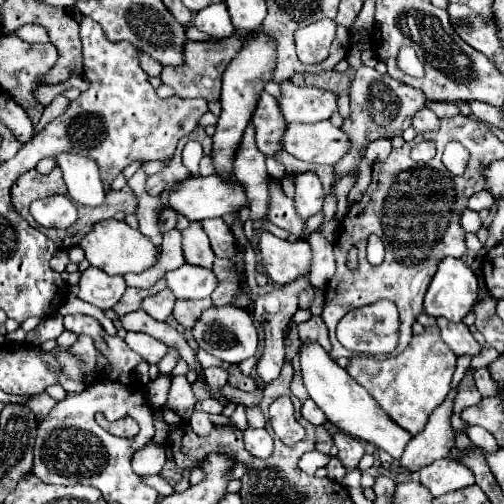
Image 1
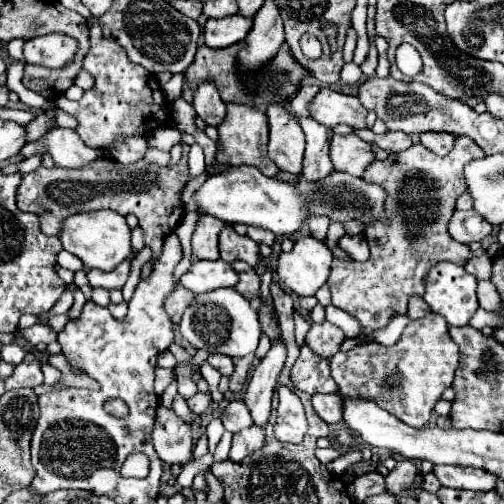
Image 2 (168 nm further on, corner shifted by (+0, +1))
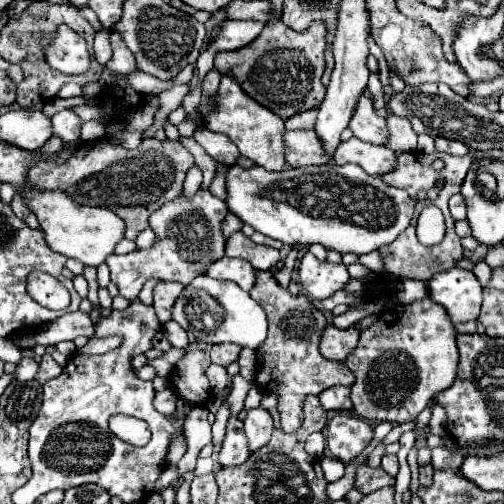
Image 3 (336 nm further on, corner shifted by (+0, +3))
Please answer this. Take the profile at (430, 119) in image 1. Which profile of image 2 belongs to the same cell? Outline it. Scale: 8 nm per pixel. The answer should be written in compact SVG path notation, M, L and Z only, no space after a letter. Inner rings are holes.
M421 133L421 143L441 157L453 149L453 141L455 137L451 137L449 133Z

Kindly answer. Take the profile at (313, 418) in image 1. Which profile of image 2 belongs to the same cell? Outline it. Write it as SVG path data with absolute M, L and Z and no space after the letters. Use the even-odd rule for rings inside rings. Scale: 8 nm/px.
M339 393L313 395L313 407L315 407L317 415L329 425L343 421L343 417L341 417L341 401L343 401L343 397Z

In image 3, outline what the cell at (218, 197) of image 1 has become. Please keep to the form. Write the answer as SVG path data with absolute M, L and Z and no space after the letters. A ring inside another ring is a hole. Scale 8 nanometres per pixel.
M231 165L225 179L227 187L227 209L237 215L243 223L251 225L255 231L279 239L287 245L311 245L321 243L327 249L335 249L339 253L369 253L379 249L381 245L391 243L411 221L415 201L403 189L395 189L383 183L381 177L367 175L357 165L311 165L301 169L283 169L277 173L265 171L259 165L249 169Z

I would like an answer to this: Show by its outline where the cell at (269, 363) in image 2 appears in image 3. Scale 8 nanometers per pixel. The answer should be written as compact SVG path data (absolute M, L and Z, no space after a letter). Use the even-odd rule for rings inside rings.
M259 405L255 409L249 409L243 423L245 423L245 433L247 433L247 439L249 439L251 451L257 451L265 443L269 443L271 431L273 431L273 419L271 419L271 415L265 407Z

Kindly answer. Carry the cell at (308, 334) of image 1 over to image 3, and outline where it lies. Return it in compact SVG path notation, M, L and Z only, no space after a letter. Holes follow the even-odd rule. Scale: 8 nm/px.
M329 325L323 329L319 351L325 359L343 361L345 355L349 355L349 351L353 351L353 347L357 347L357 341L359 341L357 329L353 329L353 327L337 329L337 327Z

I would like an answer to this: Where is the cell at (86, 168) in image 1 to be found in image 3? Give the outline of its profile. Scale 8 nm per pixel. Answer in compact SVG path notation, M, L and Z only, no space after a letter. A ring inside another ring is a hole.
M69 109L59 111L57 115L53 115L51 123L53 123L53 137L63 139L65 145L79 139L79 131L81 131L83 121L77 115L73 115L73 111L69 111Z

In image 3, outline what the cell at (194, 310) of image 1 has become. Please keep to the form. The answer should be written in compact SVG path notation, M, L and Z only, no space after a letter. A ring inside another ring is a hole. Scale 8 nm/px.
M159 283L155 287L155 295L153 295L153 307L155 307L155 313L157 313L157 319L161 323L167 323L171 321L171 313L173 313L173 305L177 301L177 297L181 295L183 291L183 285L181 283Z

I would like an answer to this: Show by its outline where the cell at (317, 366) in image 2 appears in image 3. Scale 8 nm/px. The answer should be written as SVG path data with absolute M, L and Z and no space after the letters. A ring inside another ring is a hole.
M257 271L255 275L255 285L253 289L249 291L251 297L265 309L267 313L267 321L269 321L269 335L267 339L263 341L263 347L261 351L265 353L263 355L263 363L261 367L257 367L257 387L265 393L265 391L273 391L279 395L279 413L281 413L281 429L285 433L295 433L301 423L303 423L303 411L301 411L301 405L303 405L303 397L305 395L319 395L321 391L329 389L329 387L335 387L335 385L345 385L345 387L351 387L353 385L353 375L351 371L343 365L343 363L337 363L337 361L327 361L325 357L319 355L319 337L321 337L321 331L323 327L327 327L327 319L325 315L313 307L313 303L299 295L299 297L291 297L289 291L281 289L271 271Z

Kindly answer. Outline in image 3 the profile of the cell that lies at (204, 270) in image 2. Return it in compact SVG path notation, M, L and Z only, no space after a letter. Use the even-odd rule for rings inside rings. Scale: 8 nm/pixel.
M223 257L215 263L211 263L205 275L213 277L213 279L235 281L243 291L249 291L253 287L253 279L255 279L255 271L245 259L231 259L231 257Z

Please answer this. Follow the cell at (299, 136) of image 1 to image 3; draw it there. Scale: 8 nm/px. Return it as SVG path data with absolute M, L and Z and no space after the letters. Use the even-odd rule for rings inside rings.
M351 137L349 141L341 141L333 161L337 165L345 165L345 163L355 163L359 167L363 167L369 175L383 175L385 171L393 169L395 163L395 153L383 145L373 145L373 143L365 143L357 137Z

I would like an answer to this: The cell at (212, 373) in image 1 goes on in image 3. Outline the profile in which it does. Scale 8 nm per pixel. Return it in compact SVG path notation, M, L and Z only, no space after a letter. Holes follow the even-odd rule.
M213 345L213 349L211 349L211 361L213 363L217 363L217 365L223 365L223 367L227 367L227 365L231 365L233 361L237 361L237 355L239 355L239 347L235 347L235 345Z

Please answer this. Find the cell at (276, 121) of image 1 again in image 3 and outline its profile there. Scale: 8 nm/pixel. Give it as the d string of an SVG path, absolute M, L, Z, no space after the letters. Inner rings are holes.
M285 131L283 135L285 145L285 161L289 167L307 167L307 165L321 165L327 163L325 153L321 151L321 143L313 131Z

